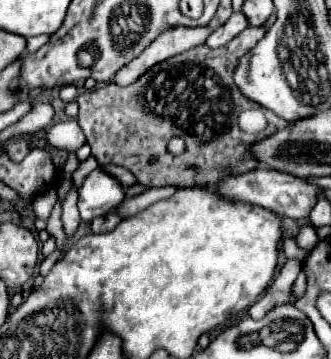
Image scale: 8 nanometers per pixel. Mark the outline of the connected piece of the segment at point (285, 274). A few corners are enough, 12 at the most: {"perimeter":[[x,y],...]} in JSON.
{"perimeter":[[288,259],[270,290],[250,306],[252,318],[264,318],[274,306],[292,304],[301,263]]}

